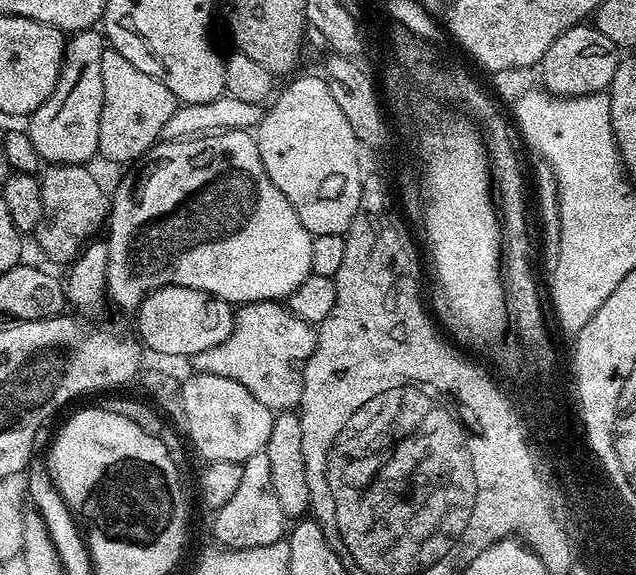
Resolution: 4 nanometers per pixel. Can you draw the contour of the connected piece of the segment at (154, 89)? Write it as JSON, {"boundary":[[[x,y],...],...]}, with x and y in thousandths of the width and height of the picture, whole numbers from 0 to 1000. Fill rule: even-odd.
{"boundary":[[[165,87],[159,94],[159,150],[165,150],[159,184],[159,226],[153,233],[154,270],[175,285],[223,280],[252,249],[259,212],[275,197],[278,176],[272,157],[241,129],[215,122],[189,90]]]}

